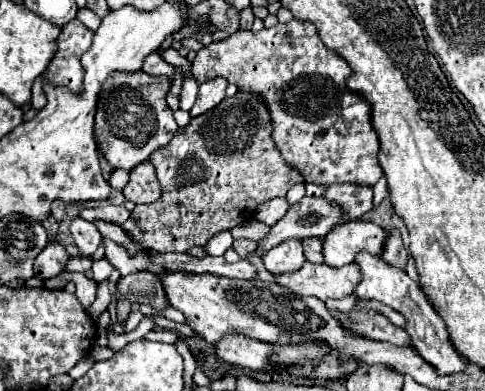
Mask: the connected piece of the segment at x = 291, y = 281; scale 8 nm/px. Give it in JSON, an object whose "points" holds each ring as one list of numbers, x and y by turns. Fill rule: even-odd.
{"points":[[307,261,303,269,289,275,279,275,277,281,301,297,317,297,321,301,343,299,347,295,353,295,355,287,359,285,361,269,353,263,343,267,329,267,325,263,311,265]]}

